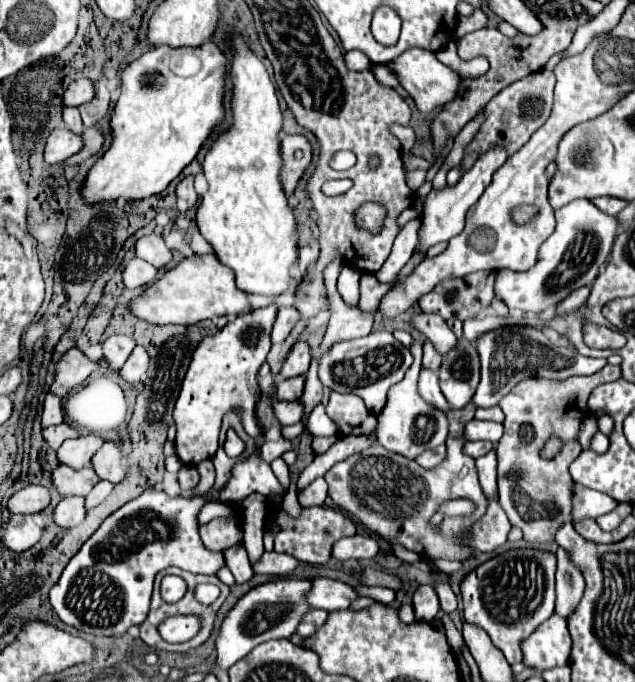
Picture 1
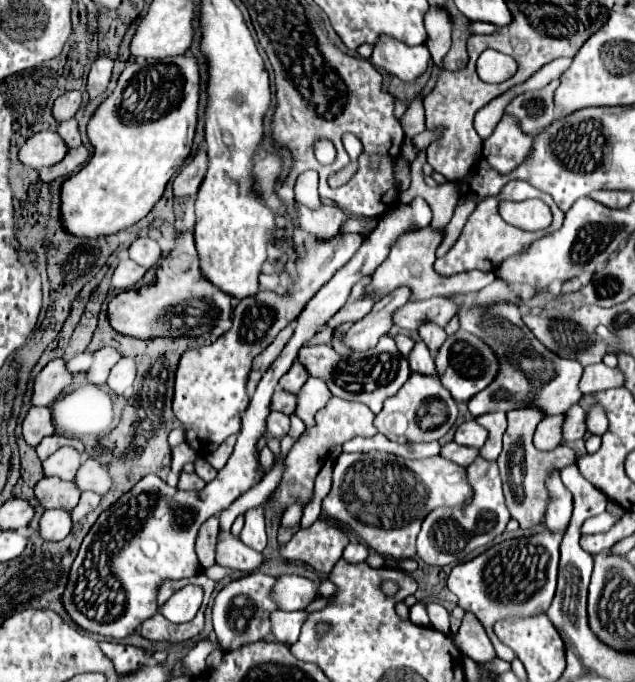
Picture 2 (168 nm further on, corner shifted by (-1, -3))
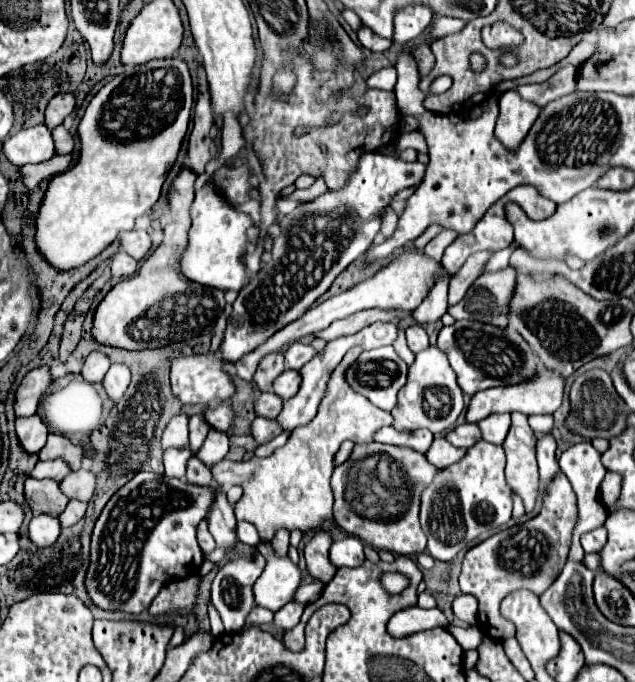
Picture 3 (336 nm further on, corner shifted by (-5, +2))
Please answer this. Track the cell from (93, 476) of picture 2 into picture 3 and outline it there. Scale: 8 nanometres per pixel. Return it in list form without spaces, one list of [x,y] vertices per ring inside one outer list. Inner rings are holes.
[[[79,470],[79,472],[71,472],[67,474],[61,482],[59,482],[61,492],[69,498],[69,500],[81,500],[87,502],[93,492],[95,492],[95,476],[91,476],[89,470]]]

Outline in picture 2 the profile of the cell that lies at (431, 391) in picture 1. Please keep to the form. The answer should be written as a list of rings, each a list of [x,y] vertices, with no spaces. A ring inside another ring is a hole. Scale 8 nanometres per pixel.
[[[417,341],[413,351],[411,351],[411,357],[409,357],[409,365],[411,365],[411,371],[415,373],[421,373],[421,375],[435,375],[435,361],[427,349],[427,345],[423,345],[423,341]]]

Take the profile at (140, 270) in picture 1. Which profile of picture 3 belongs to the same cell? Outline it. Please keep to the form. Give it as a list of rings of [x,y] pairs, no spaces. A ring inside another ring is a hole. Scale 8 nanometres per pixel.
[[[117,252],[111,258],[111,274],[117,278],[125,278],[125,276],[133,276],[137,272],[137,262],[127,256],[125,252]]]

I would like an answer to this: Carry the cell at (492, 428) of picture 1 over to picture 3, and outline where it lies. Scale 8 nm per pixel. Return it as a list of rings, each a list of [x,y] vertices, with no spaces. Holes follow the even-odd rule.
[[[461,424],[445,434],[447,442],[451,442],[457,448],[471,448],[475,442],[481,440],[481,432],[477,424]]]

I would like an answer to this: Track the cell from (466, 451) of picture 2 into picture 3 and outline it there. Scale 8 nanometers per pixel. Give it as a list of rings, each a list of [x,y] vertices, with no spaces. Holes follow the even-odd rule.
[[[437,436],[431,444],[431,448],[425,452],[425,458],[437,468],[447,468],[447,466],[455,464],[457,460],[461,460],[463,454],[465,454],[463,448],[455,448],[453,444],[447,444],[447,440],[443,436]]]

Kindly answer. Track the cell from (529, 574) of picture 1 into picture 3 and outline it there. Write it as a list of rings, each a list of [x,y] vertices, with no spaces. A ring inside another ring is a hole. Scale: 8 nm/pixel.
[[[559,474],[549,482],[543,494],[543,508],[535,518],[511,526],[467,550],[459,584],[463,594],[473,594],[479,600],[477,624],[483,634],[499,642],[515,634],[515,626],[509,620],[505,620],[499,612],[501,600],[509,592],[519,588],[527,588],[539,596],[539,592],[545,592],[555,582],[555,578],[563,570],[569,552],[575,520],[575,494],[571,492],[569,480],[563,474]]]

